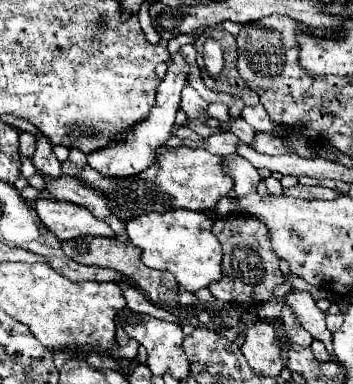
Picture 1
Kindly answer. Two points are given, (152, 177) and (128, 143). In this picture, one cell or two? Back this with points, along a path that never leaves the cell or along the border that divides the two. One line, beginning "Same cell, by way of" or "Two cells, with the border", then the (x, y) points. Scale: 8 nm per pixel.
Two cells, with the border (88, 165), (108, 177), (126, 178), (136, 176), (151, 166), (154, 162), (156, 151), (165, 145)

